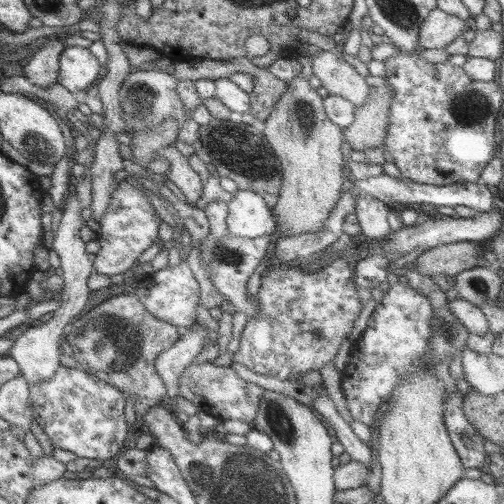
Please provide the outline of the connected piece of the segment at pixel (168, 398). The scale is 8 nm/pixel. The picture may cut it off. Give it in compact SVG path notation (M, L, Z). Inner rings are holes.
M207 327L192 329L192 332L188 332L186 336L182 336L170 349L163 350L163 352L156 357L155 369L167 388L164 405L167 406L166 402L170 402L170 405L175 403L175 398L179 396L177 393L179 376L184 372L184 369L194 361L196 356L200 354L200 351L204 349L206 339L208 339Z

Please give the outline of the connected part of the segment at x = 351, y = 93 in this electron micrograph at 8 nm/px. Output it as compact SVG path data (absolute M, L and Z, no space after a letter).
M321 50L319 54L312 56L311 59L312 70L314 71L313 76L320 80L321 86L328 91L328 95L344 98L355 108L366 103L366 99L368 99L368 84L365 77L360 76L350 64L343 60L342 56Z

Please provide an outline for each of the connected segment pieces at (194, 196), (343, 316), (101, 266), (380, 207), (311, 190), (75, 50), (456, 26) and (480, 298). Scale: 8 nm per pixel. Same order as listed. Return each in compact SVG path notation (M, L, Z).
M163 147L157 154L158 160L168 160L170 162L170 174L167 177L174 182L182 194L186 197L186 204L193 207L202 195L203 183L200 181L198 173L188 164L188 160L176 147Z
M345 256L335 258L330 264L319 268L318 272L303 272L298 264L280 264L280 268L268 271L262 276L260 291L256 296L261 308L254 318L248 319L233 362L247 366L256 374L275 376L280 380L296 380L304 372L318 371L334 359L361 312L361 300L356 289L353 262Z
M120 177L117 184L110 198L110 206L101 214L99 221L93 225L100 243L93 267L96 273L108 276L122 274L122 272L127 274L128 270L133 268L133 264L138 261L138 256L159 241L158 223L161 218L151 205L151 199L146 197L142 190L130 186Z
M358 196L356 198L354 213L362 232L358 237L365 246L368 242L382 242L383 238L390 232L387 219L391 209L384 202L374 200L372 196Z
M302 74L286 82L288 89L280 97L280 101L272 109L269 118L260 125L266 143L275 153L281 164L282 184L272 215L277 225L276 237L288 238L307 232L318 232L325 225L327 216L330 216L334 205L338 203L342 190L346 189L349 181L342 174L344 157L342 157L342 128L336 127L325 114L324 100L317 90L312 88L309 81Z
M80 46L64 48L59 59L58 84L70 93L91 90L91 84L98 78L103 66L88 49Z
M436 8L430 11L420 25L417 44L426 53L429 49L445 49L470 26L471 21L460 20Z
M476 266L457 274L453 280L453 287L460 299L479 307L489 300L498 300L502 286L500 275L501 273L494 267Z

